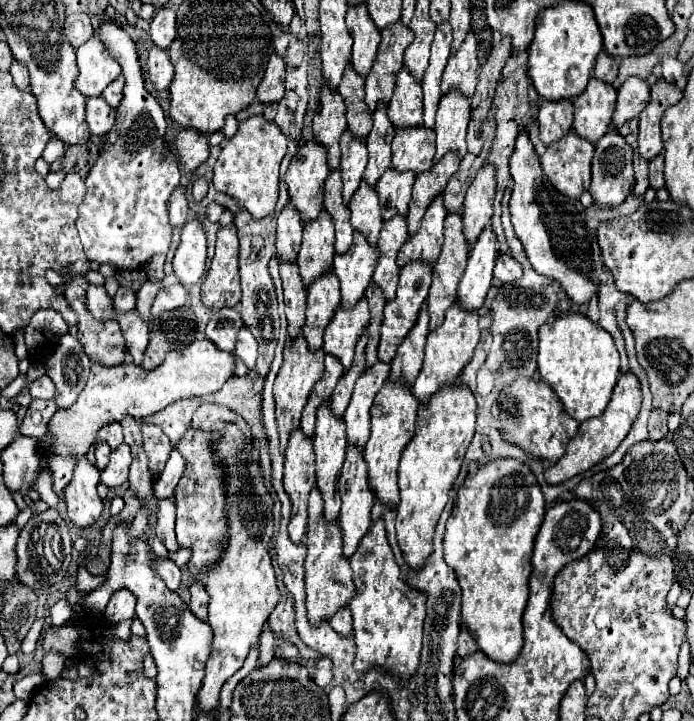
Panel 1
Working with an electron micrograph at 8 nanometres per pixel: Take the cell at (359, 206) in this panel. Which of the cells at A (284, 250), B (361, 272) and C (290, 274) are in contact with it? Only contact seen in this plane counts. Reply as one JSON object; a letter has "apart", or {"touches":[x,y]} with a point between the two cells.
{"A":"apart","B":{"touches":[365,236]},"C":"apart"}

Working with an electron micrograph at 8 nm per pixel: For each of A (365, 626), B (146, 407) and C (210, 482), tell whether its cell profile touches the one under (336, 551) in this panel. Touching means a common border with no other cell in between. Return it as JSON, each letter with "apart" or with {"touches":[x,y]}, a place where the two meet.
{"A":{"touches":[351,580]},"B":"apart","C":"apart"}

